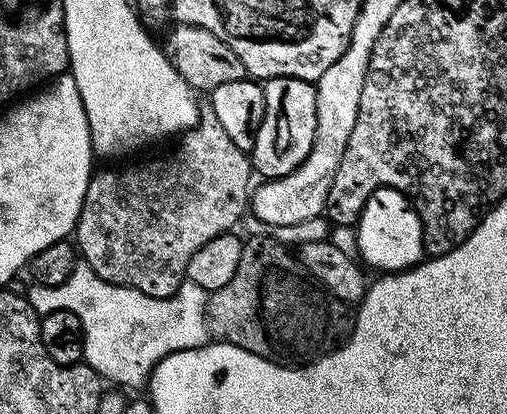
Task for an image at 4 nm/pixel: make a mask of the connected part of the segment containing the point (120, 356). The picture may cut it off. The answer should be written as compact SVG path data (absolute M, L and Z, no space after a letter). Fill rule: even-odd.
M79 262L75 266L71 278L67 278L67 282L63 282L59 286L30 283L28 287L29 304L41 316L51 314L55 310L67 310L79 318L85 339L84 363L90 364L102 381L109 383L110 380L113 383L110 385L120 386L125 390L130 390L129 388L144 389L153 374L153 367L159 361L176 352L199 348L210 339L209 324L205 321L207 293L199 286L188 282L181 284L174 296L151 298L134 288L119 286L99 278L99 274L95 274L95 270L91 270L89 264Z

